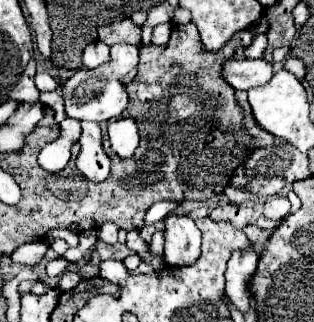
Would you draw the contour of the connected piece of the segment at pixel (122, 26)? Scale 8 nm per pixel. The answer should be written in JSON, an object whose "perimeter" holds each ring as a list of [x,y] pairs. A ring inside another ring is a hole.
{"perimeter":[[[131,18],[107,24],[105,28],[99,28],[99,40],[113,46],[117,42],[127,42],[127,44],[141,44],[141,28],[131,22]]]}

